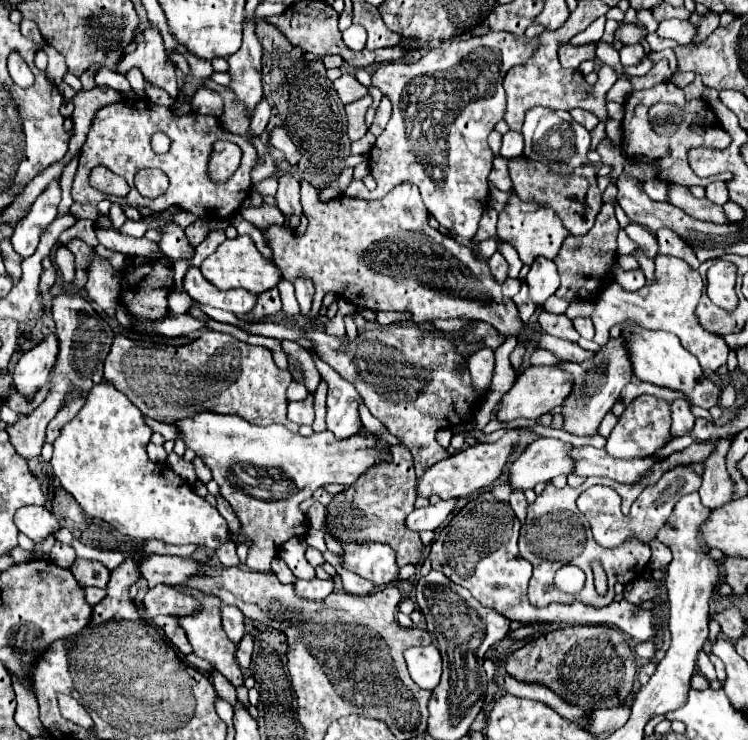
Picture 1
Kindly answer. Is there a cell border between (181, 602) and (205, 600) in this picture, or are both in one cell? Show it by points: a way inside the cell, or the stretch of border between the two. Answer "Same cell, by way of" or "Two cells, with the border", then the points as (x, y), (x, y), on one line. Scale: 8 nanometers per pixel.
Two cells, with the border (175, 586), (175, 589), (183, 593), (187, 592), (195, 597), (202, 605), (200, 613), (190, 614), (189, 616), (176, 616)

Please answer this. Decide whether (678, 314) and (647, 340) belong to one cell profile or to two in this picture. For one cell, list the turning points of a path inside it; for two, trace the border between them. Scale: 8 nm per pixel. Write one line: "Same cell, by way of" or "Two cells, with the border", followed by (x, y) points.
Two cells, with the border (630, 324), (636, 324), (636, 326), (646, 330), (674, 333), (679, 337), (681, 345), (699, 360), (704, 376), (707, 376), (713, 383), (718, 385)

